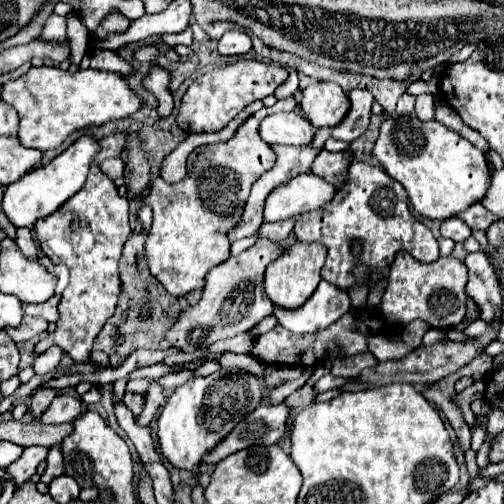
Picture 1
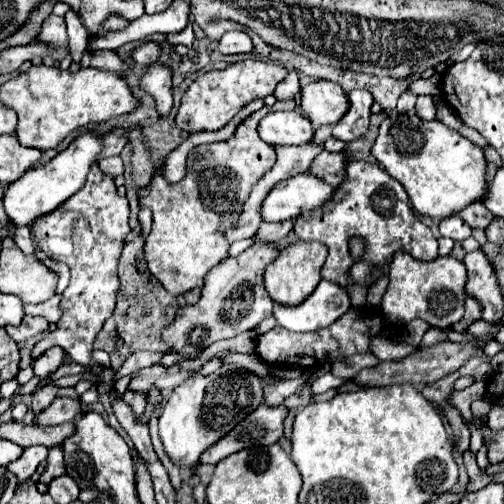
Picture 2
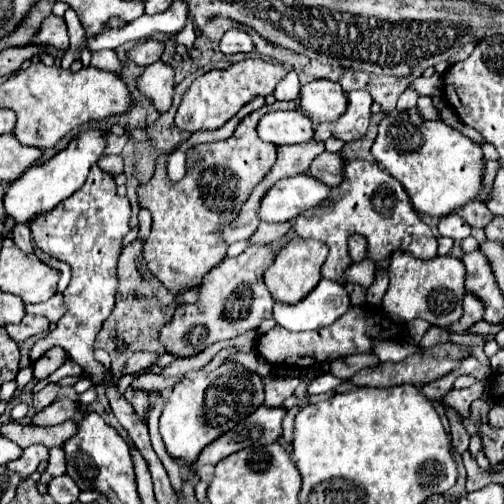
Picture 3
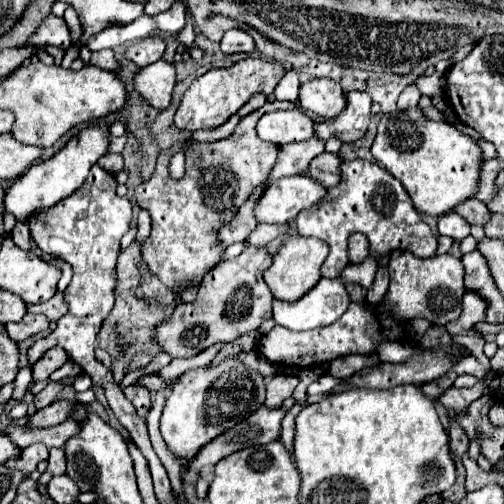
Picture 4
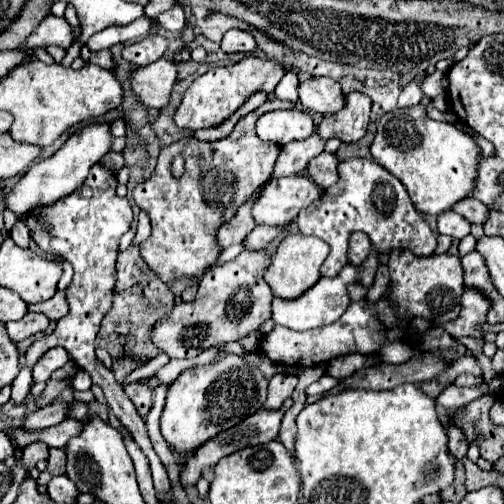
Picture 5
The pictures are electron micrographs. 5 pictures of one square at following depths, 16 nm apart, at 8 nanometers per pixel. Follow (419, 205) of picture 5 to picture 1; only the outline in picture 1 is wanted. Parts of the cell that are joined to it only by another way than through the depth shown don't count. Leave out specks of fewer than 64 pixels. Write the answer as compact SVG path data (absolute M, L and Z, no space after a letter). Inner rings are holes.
M392 114L392 118L384 120L380 126L380 136L372 148L372 154L384 166L384 170L406 188L414 212L426 218L446 220L462 212L470 204L482 200L490 188L488 164L486 164L484 152L478 150L474 144L470 144L466 138L462 138L458 132L446 128L440 122L434 122L434 120L420 122L416 114L408 114L408 116Z

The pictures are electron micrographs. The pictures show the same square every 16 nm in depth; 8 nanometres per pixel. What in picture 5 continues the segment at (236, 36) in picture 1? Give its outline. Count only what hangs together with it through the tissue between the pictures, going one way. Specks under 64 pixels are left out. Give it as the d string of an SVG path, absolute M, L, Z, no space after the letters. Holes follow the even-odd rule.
M228 30L220 46L224 52L254 52L256 40L248 30Z

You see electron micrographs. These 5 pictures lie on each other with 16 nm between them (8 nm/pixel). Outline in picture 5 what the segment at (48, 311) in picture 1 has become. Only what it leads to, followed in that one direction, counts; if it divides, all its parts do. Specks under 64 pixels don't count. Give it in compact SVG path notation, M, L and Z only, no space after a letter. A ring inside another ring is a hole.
M58 290L50 300L38 302L38 304L30 304L28 306L30 312L44 312L50 320L60 320L68 314L68 302L66 302L66 294L62 290Z

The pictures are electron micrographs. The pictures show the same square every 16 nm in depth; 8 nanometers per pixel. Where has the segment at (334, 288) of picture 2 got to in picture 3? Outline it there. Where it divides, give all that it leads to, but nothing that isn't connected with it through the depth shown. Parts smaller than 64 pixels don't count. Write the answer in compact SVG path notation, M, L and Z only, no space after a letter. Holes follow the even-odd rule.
M322 278L318 286L300 302L274 302L274 320L276 324L294 332L316 330L336 322L348 310L348 306L350 298L344 284L338 280Z

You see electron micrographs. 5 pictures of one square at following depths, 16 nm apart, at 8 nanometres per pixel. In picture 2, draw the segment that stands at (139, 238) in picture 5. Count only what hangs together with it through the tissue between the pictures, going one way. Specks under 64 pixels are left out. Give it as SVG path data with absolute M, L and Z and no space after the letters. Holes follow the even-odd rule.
M140 208L138 220L140 220L140 234L142 234L142 236L148 236L148 232L150 232L150 222L152 222L152 212L150 212L148 208Z

